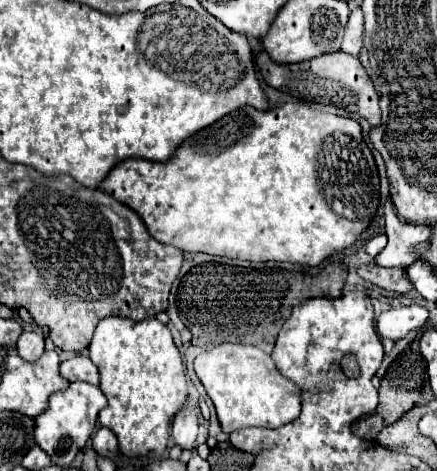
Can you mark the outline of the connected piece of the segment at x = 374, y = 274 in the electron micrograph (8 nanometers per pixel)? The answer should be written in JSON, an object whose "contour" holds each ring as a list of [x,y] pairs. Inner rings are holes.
{"contour":[[[369,263],[369,265],[363,265],[357,269],[359,277],[363,277],[365,281],[381,287],[381,289],[387,289],[387,291],[395,291],[399,295],[405,295],[413,289],[409,277],[407,277],[407,271],[397,267],[397,269],[385,269],[385,267],[379,267],[377,263]]]}

